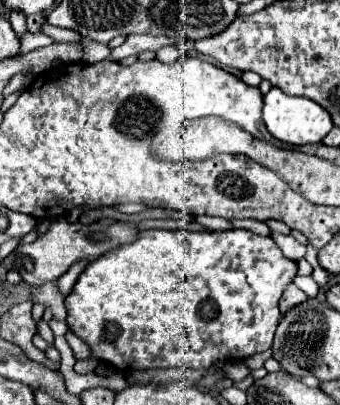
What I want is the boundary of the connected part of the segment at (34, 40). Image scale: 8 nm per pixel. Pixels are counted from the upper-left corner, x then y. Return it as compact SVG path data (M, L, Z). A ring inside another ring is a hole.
M27 33L23 37L23 41L21 41L21 51L27 53L27 51L33 51L37 47L43 47L43 45L49 45L49 43L53 42L54 40L45 33Z

